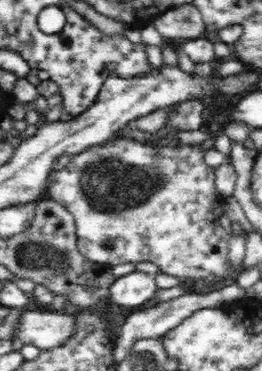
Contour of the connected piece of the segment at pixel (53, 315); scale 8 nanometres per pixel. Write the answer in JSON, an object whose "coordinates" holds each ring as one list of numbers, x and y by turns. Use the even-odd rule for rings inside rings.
{"coordinates":[[26,310,20,317,16,337,24,345,36,346,41,350,52,349,72,340,77,332,76,317,66,312]]}

